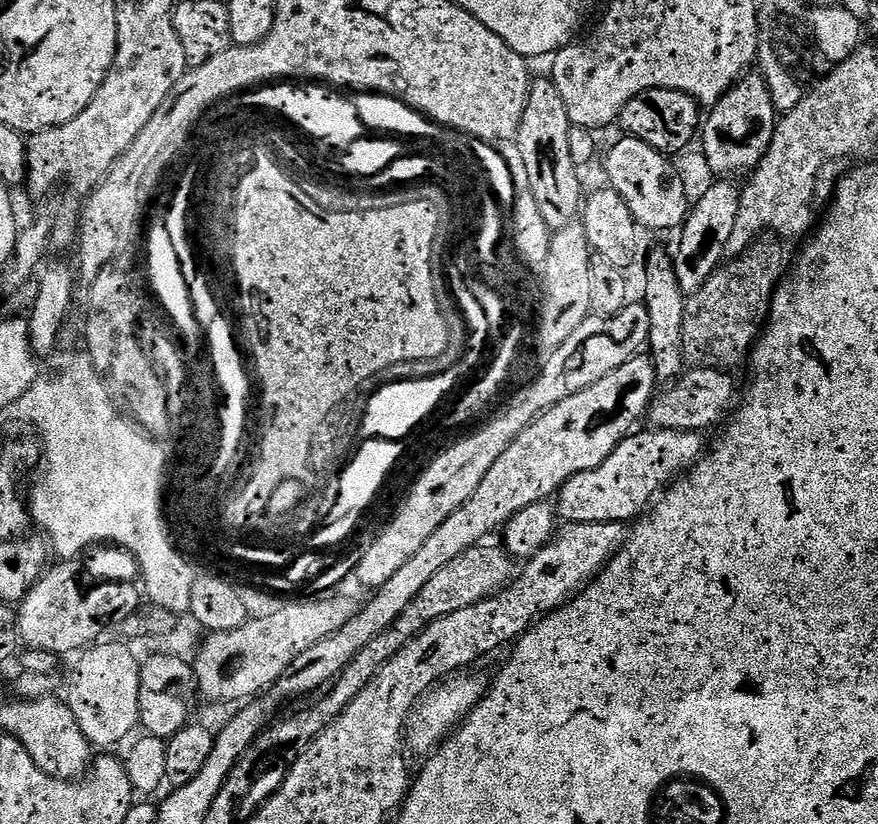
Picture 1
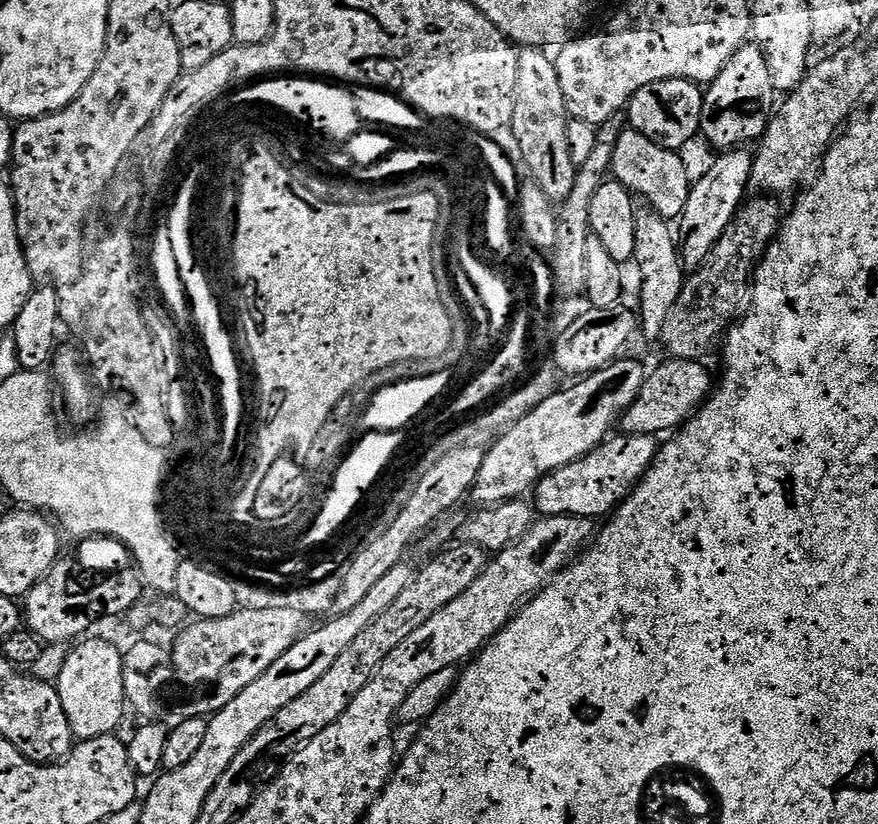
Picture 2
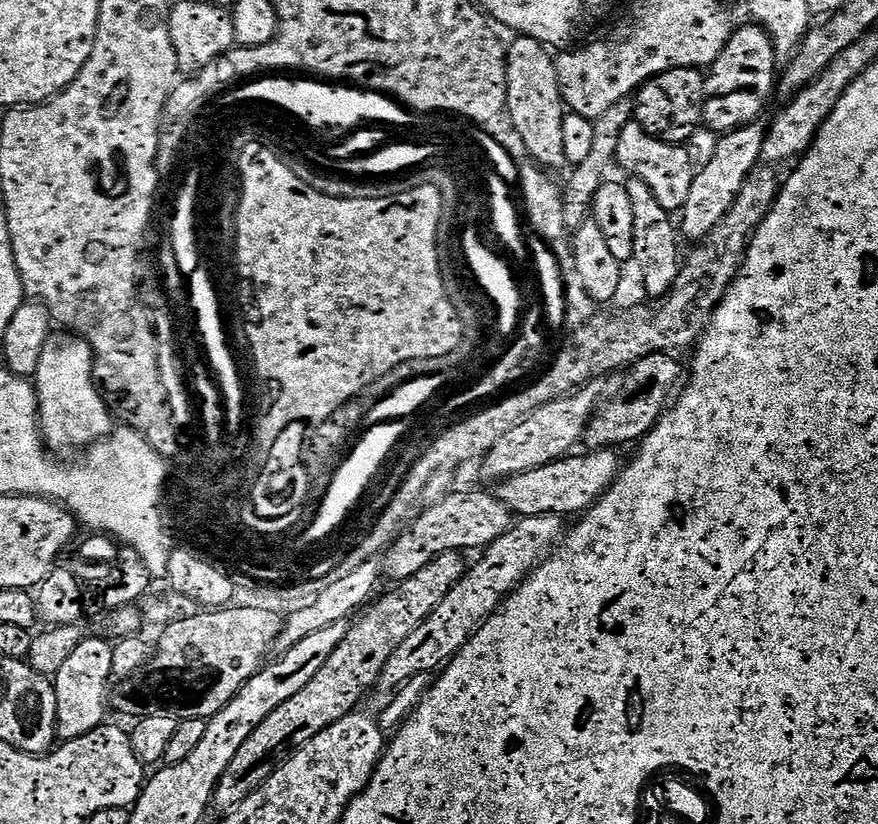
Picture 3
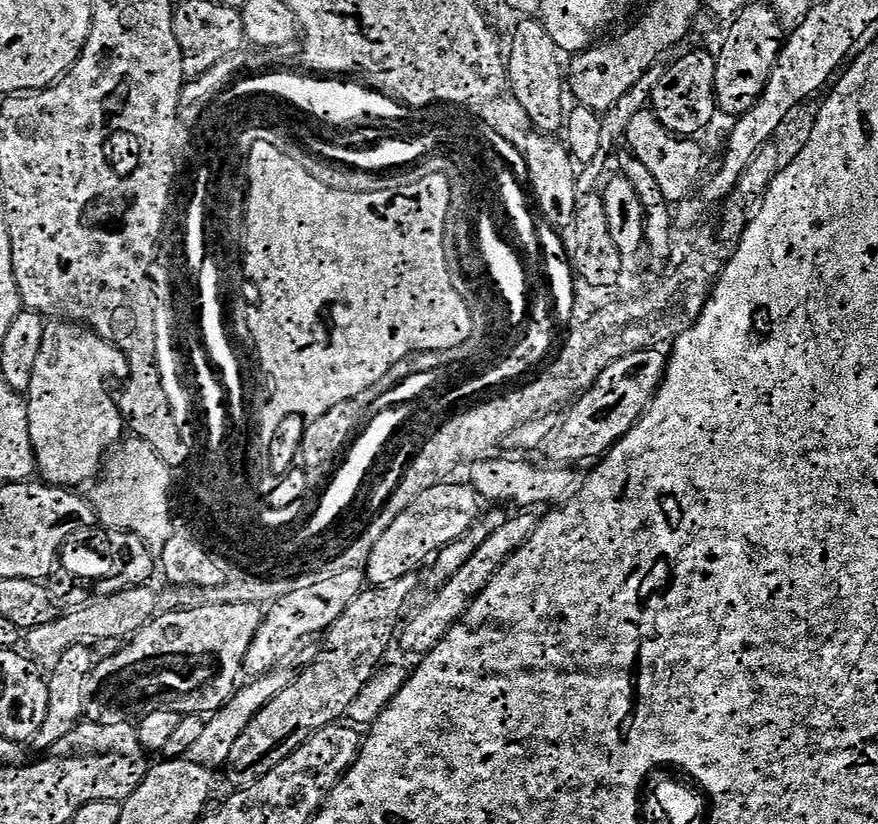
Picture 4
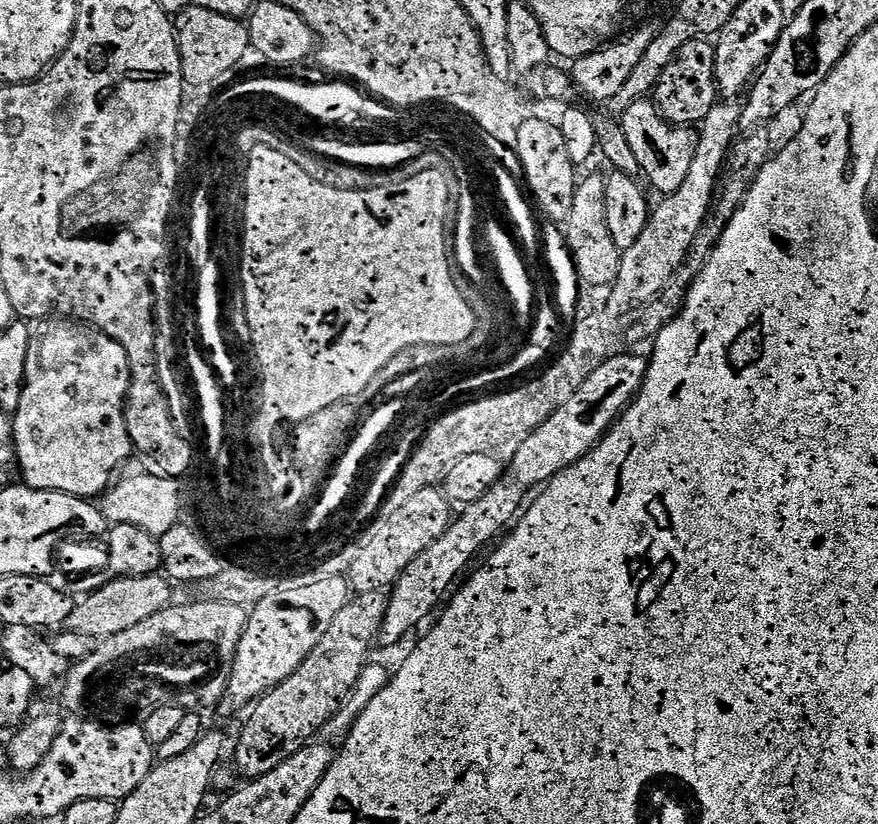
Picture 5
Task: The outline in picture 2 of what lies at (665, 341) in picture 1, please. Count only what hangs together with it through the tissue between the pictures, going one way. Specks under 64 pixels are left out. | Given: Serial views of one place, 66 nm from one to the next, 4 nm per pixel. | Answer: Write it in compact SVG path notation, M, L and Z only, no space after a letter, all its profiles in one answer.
M642 206L636 210L635 259L639 262L641 288L638 316L641 333L650 340L658 339L663 330L665 333L684 283L676 238L667 224L667 219L650 207Z

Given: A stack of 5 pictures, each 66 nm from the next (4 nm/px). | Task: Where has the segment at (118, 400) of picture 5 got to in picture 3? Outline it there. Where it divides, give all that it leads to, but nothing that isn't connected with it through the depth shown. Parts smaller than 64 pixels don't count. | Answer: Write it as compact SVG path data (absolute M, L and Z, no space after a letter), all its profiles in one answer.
M67 330L49 336L42 350L42 362L38 362L34 383L40 399L40 430L45 445L53 453L91 449L107 440L114 431L113 409L94 375L97 364L97 355L83 336Z

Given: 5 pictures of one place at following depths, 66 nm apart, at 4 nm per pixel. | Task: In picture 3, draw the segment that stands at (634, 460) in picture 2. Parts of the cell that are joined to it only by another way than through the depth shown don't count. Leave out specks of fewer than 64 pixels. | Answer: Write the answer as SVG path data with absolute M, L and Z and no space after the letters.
M588 450L585 456L576 456L577 454L569 454L558 460L551 460L549 464L545 464L542 468L535 468L529 472L521 472L519 476L513 476L507 480L499 481L498 487L495 489L494 495L499 498L502 503L508 507L517 517L537 516L540 512L549 512L555 516L567 517L568 512L576 512L575 514L583 514L607 492L608 487L616 481L616 477L620 475L622 460L616 457L617 453L612 450Z

